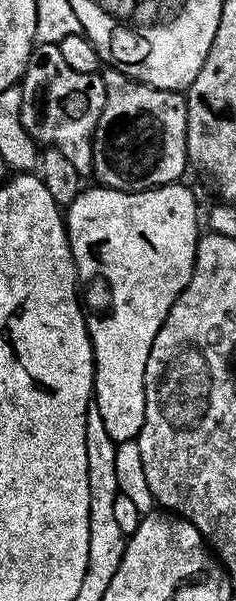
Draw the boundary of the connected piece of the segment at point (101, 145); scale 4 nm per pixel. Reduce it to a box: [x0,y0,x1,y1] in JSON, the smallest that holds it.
[93,68,190,194]

